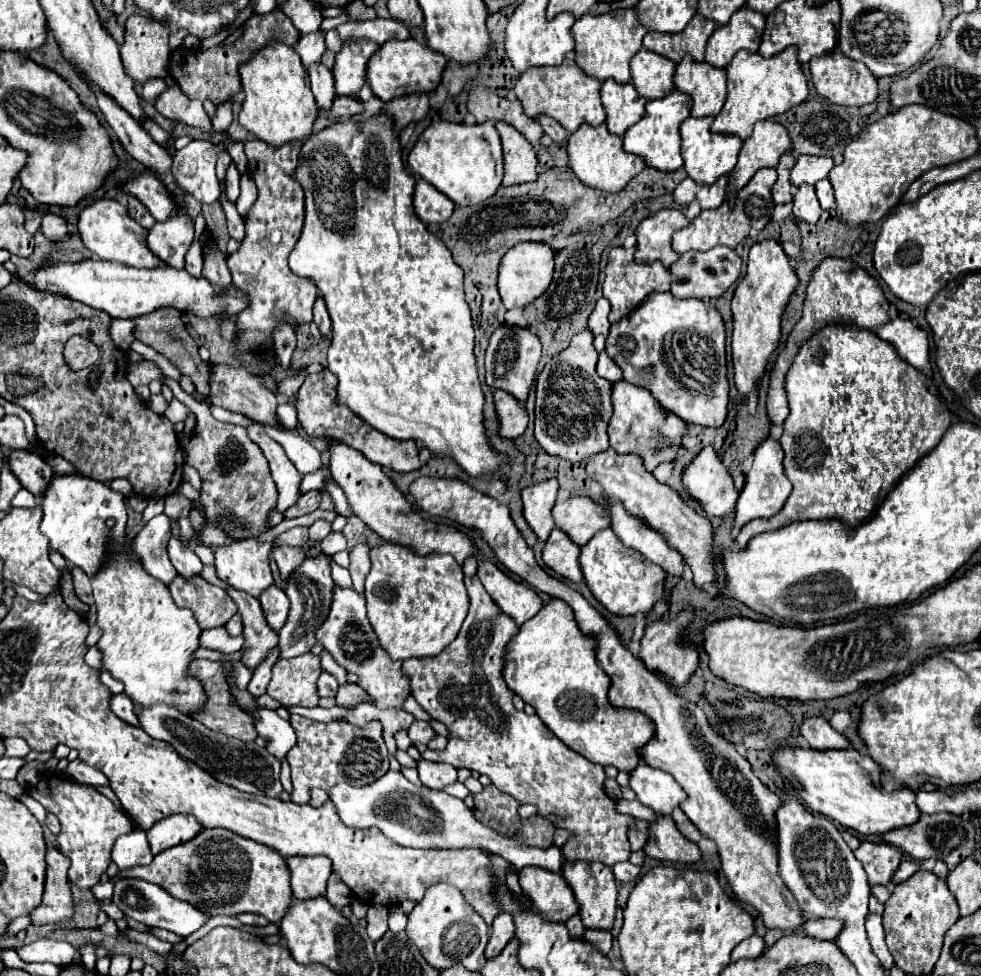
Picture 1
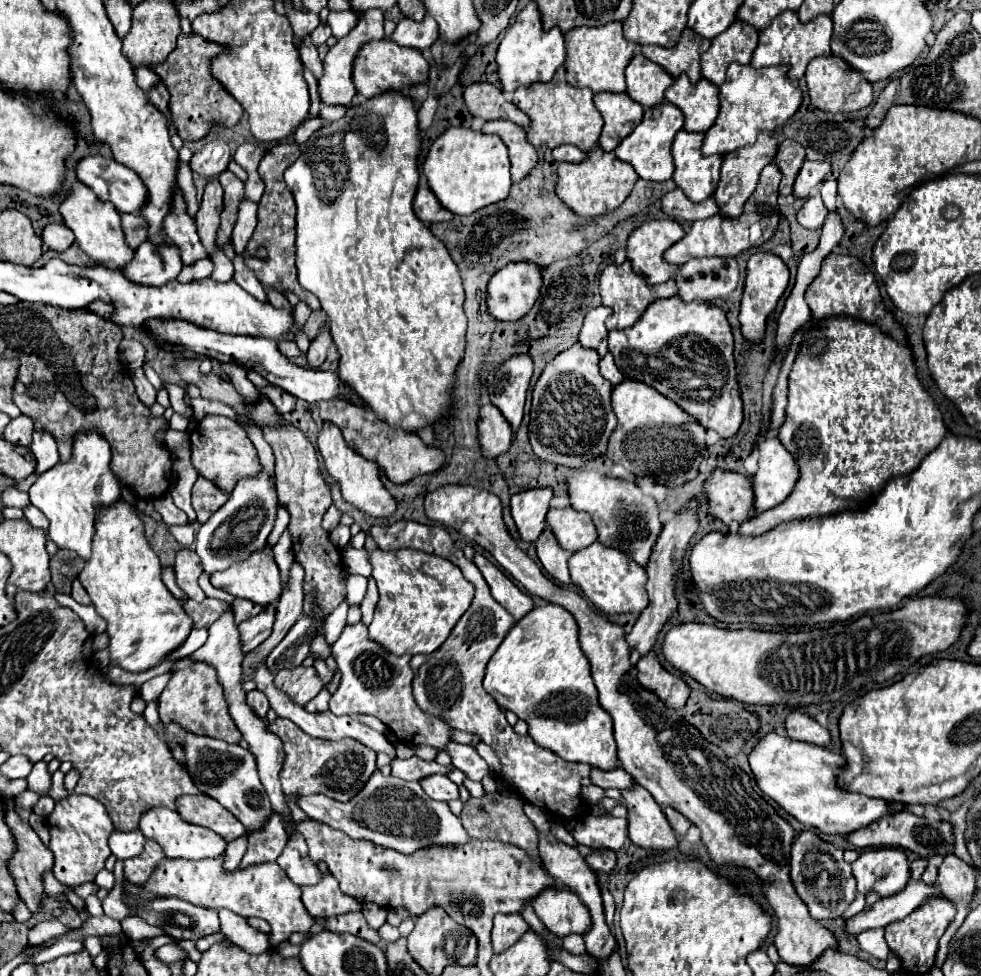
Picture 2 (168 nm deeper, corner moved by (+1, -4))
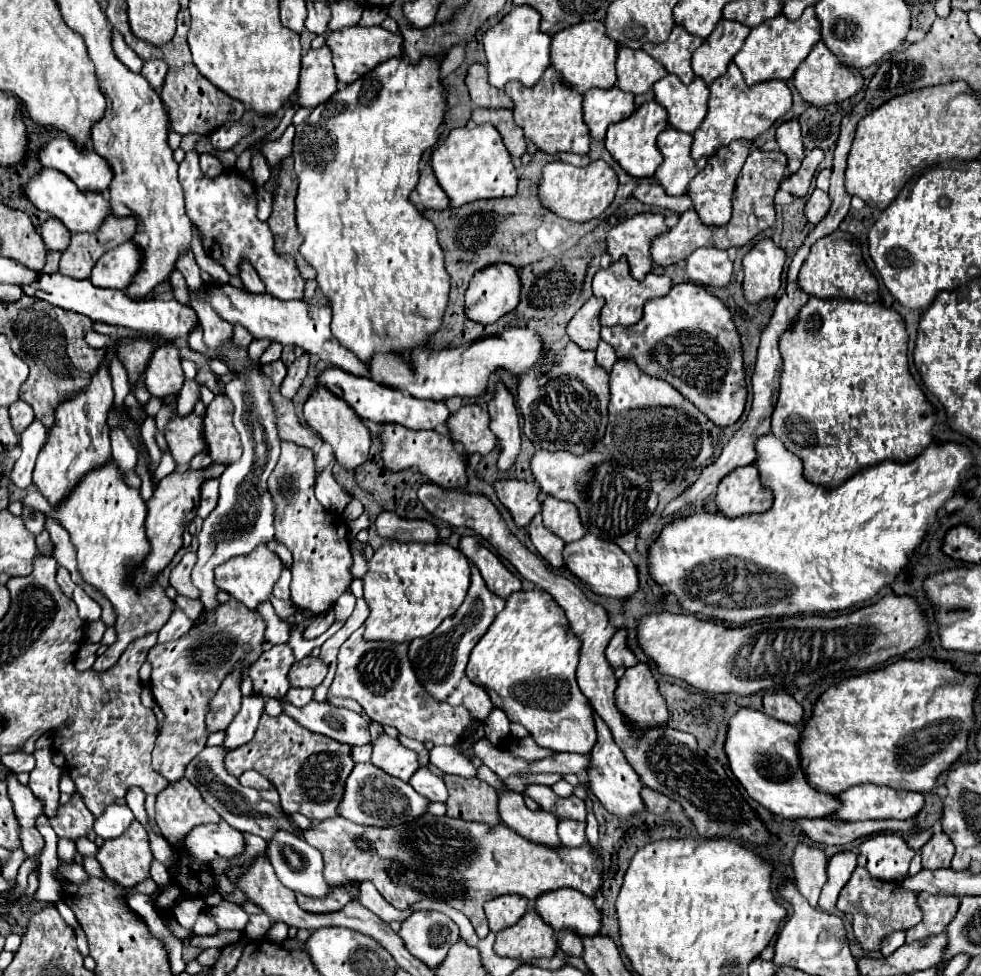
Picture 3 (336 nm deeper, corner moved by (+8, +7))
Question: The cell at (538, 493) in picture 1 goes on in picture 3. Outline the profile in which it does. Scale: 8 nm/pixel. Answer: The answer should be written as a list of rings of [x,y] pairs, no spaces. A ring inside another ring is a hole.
[[[509,479],[509,481],[495,481],[493,489],[501,505],[507,507],[509,513],[513,515],[517,527],[525,527],[541,511],[541,505],[537,501],[539,493],[537,483]]]

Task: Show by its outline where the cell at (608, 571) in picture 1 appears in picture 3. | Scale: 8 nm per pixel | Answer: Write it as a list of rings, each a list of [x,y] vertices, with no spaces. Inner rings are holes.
[[[587,533],[585,537],[567,543],[563,549],[563,559],[567,569],[581,579],[589,591],[597,593],[597,595],[605,595],[605,597],[615,597],[615,599],[627,599],[631,597],[637,589],[639,589],[639,577],[637,577],[637,567],[635,563],[629,559],[629,555],[625,555],[617,545],[613,545],[611,541],[603,541],[597,535]]]

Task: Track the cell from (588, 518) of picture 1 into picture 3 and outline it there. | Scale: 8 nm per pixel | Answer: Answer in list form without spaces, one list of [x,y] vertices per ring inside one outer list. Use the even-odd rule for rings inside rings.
[[[547,497],[543,501],[541,515],[543,515],[543,525],[549,531],[553,531],[557,537],[563,537],[565,543],[577,541],[579,537],[583,537],[587,533],[585,527],[581,525],[577,507],[573,503]]]

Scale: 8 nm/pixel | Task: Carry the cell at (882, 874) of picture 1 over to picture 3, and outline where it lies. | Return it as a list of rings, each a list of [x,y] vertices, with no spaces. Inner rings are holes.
[[[879,833],[867,837],[859,847],[859,865],[873,877],[893,881],[907,877],[909,863],[915,851],[897,833]]]

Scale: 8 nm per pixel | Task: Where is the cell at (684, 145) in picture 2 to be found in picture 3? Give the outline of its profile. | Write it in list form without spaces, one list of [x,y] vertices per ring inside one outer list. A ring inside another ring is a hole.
[[[671,127],[657,137],[663,163],[659,165],[653,177],[669,195],[683,195],[687,191],[689,181],[707,165],[705,157],[701,157],[699,161],[691,157],[691,143],[691,135]]]

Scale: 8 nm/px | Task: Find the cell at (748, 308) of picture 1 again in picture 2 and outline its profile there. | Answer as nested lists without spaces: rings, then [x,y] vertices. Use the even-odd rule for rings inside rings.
[[[756,252],[750,256],[748,260],[748,268],[746,268],[746,282],[744,282],[744,296],[742,296],[742,304],[740,304],[740,330],[746,342],[750,344],[760,344],[764,340],[764,332],[766,332],[766,318],[770,316],[770,312],[774,312],[780,296],[784,294],[786,286],[790,280],[790,272],[786,268],[786,264],[782,262],[782,258],[778,258],[772,252]]]

